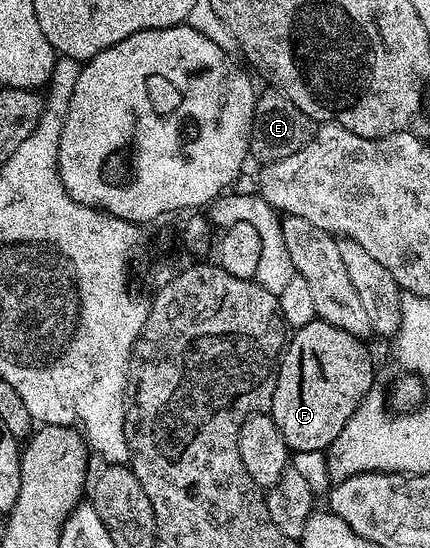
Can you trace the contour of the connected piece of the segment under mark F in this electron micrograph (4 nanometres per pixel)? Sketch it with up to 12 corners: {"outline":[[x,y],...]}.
{"outline":[[314,320],[288,339],[271,411],[328,451],[373,386],[366,343]]}

